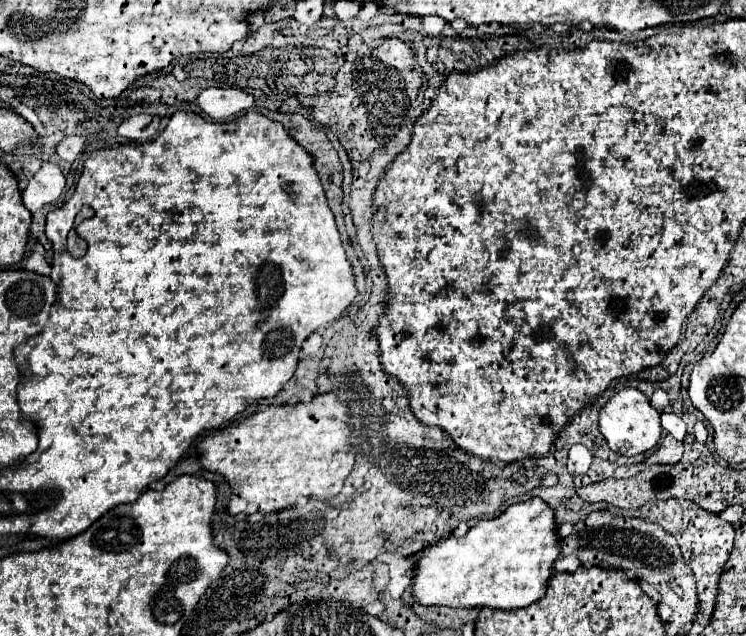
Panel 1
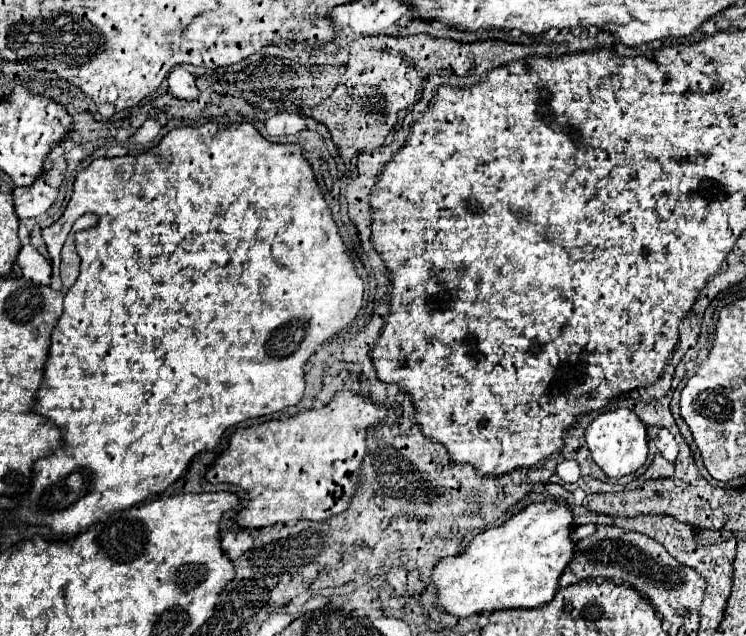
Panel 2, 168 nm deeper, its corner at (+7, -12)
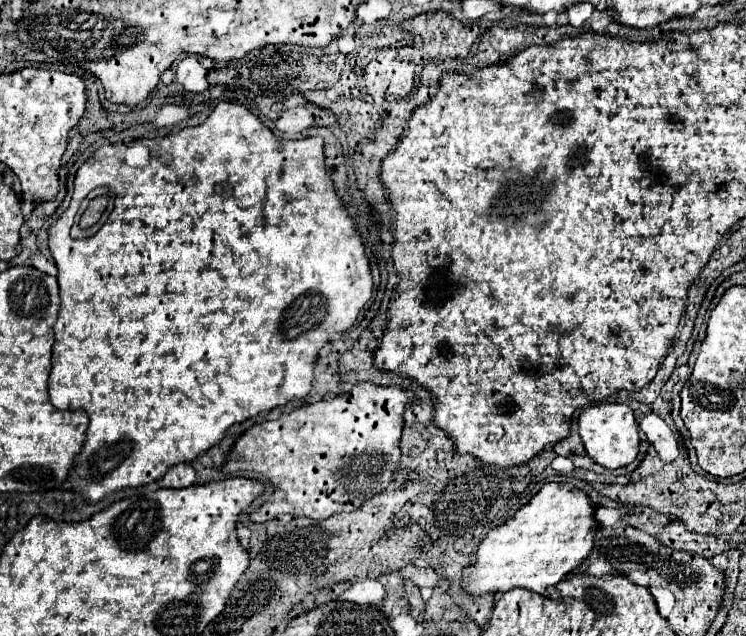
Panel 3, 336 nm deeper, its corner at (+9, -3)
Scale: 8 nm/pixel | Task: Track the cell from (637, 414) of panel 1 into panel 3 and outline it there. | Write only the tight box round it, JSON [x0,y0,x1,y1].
[578,403,640,469]

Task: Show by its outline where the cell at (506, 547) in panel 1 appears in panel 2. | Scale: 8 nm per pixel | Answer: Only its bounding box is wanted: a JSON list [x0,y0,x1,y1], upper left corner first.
[432,496,576,618]

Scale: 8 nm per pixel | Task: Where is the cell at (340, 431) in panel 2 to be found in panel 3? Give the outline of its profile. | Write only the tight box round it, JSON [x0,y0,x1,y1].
[222,383,414,523]

